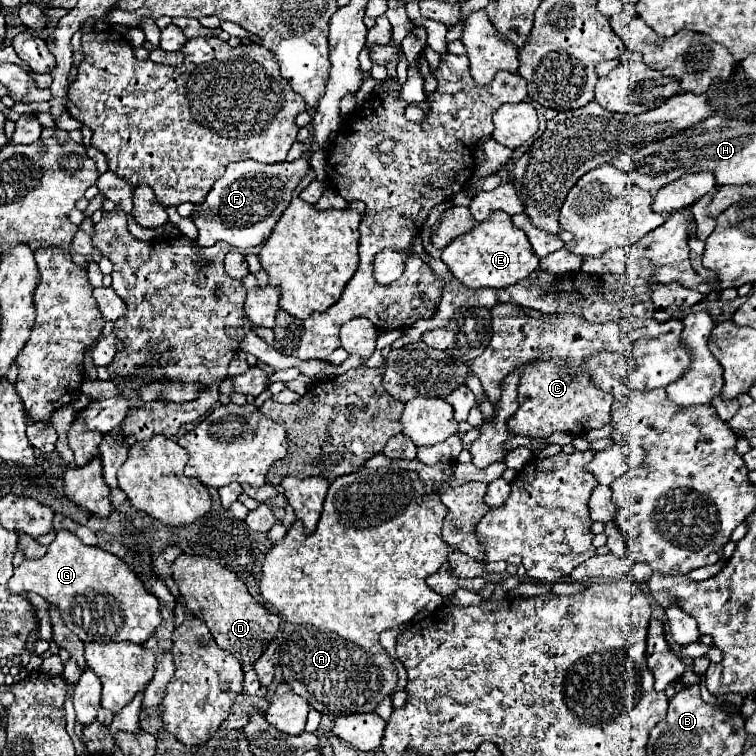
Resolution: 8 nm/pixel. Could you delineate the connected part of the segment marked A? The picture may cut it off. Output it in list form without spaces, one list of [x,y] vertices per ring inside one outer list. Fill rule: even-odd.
[[[367,466],[359,468],[353,474],[347,474],[343,478],[337,478],[335,482],[331,482],[325,504],[323,504],[323,512],[317,524],[317,530],[311,536],[305,536],[303,524],[299,520],[295,520],[287,532],[287,536],[277,542],[265,556],[265,564],[263,564],[263,578],[261,578],[261,596],[265,602],[273,604],[277,608],[277,612],[285,618],[283,624],[283,642],[281,642],[281,652],[279,652],[279,666],[281,666],[281,674],[283,680],[287,684],[291,684],[293,692],[299,694],[301,698],[305,698],[309,702],[311,708],[315,708],[321,714],[329,714],[329,716],[347,716],[347,714],[359,714],[359,712],[373,712],[377,708],[377,704],[385,698],[391,696],[397,688],[397,670],[395,664],[391,660],[391,656],[387,654],[387,650],[379,644],[379,634],[387,628],[411,622],[419,610],[437,610],[443,604],[443,596],[439,596],[437,592],[433,592],[427,584],[425,578],[433,572],[437,572],[445,562],[447,562],[447,554],[449,554],[449,546],[445,544],[445,540],[441,538],[441,526],[443,526],[443,518],[445,518],[447,510],[443,506],[437,494],[431,494],[429,498],[423,498],[423,482],[415,472],[407,472],[401,470],[397,466],[391,468],[377,468],[371,470]]]

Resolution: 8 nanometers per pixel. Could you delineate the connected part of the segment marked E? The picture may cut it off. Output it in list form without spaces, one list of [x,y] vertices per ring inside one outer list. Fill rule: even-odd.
[[[491,212],[489,220],[475,224],[475,230],[455,238],[441,254],[441,260],[453,276],[471,290],[479,288],[507,288],[521,282],[537,270],[539,258],[533,254],[531,244],[523,230],[519,230],[507,212]]]

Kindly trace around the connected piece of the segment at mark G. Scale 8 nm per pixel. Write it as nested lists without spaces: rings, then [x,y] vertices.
[[[59,530],[49,550],[39,560],[23,560],[9,580],[11,594],[35,592],[59,606],[69,630],[83,642],[129,640],[143,644],[161,624],[159,600],[145,590],[137,574],[115,554],[85,546],[73,532]]]

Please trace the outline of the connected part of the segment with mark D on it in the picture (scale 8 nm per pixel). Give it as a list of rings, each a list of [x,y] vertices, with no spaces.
[[[181,554],[173,566],[173,580],[181,592],[181,600],[185,606],[201,618],[215,642],[229,650],[241,664],[253,664],[265,650],[265,646],[273,640],[281,620],[277,614],[265,610],[245,588],[245,582],[237,578],[231,570],[217,564],[205,556]]]

